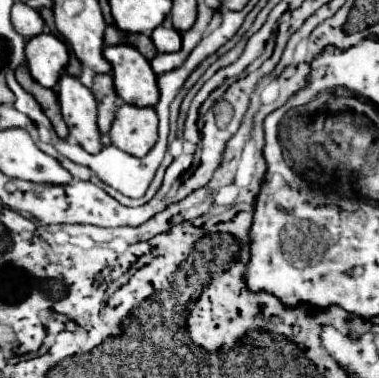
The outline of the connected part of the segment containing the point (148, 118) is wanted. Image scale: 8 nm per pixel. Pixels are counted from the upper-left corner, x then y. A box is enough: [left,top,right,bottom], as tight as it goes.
[109,104,157,156]

